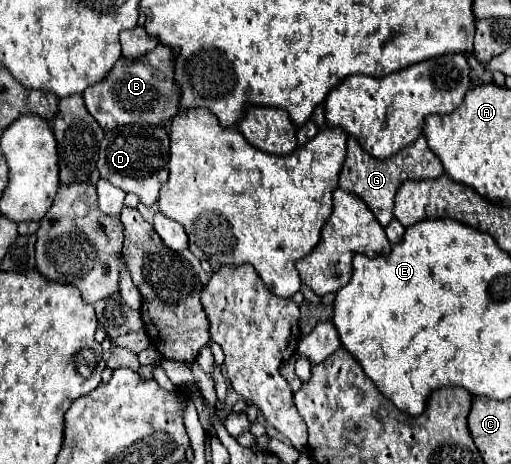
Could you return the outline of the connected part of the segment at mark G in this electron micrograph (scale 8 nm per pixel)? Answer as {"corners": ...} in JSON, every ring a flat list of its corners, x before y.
{"corners":[[348,136,348,154,340,172,340,188,346,192,352,192,360,196,382,228,386,228,394,220,394,196,402,182,406,180,424,180,424,178,438,178,444,174,442,162,436,158,436,154,428,148,426,138,420,136,414,144,402,148,398,154,394,154,388,160,376,160,372,158,356,138]]}

